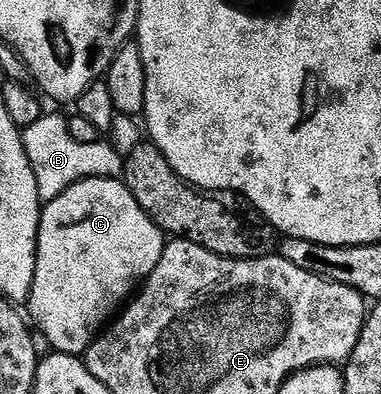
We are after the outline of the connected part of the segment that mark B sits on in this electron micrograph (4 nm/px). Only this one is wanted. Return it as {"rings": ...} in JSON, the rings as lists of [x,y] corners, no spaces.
{"rings":[[[46,112],[35,123],[31,123],[31,127],[23,130],[21,138],[23,139],[23,147],[27,151],[27,159],[31,163],[31,171],[35,173],[35,187],[39,191],[39,199],[42,203],[48,203],[59,195],[63,195],[63,191],[67,191],[75,183],[86,181],[87,179],[95,179],[96,177],[112,177],[120,178],[125,172],[125,159],[113,145],[108,145],[105,139],[97,139],[101,141],[80,141],[79,138],[73,137],[73,133],[69,130],[69,125],[57,113]]]}

